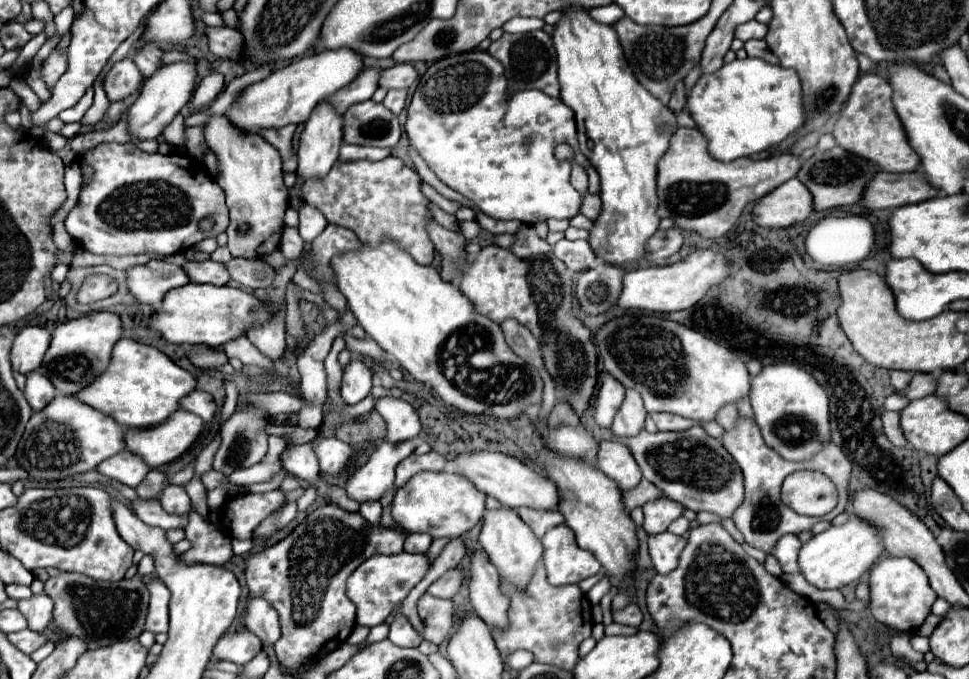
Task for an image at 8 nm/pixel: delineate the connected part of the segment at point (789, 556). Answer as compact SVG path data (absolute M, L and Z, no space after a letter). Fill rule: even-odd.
M785 535L781 537L781 541L777 541L773 555L779 559L785 573L799 573L799 549L801 541L795 535Z

